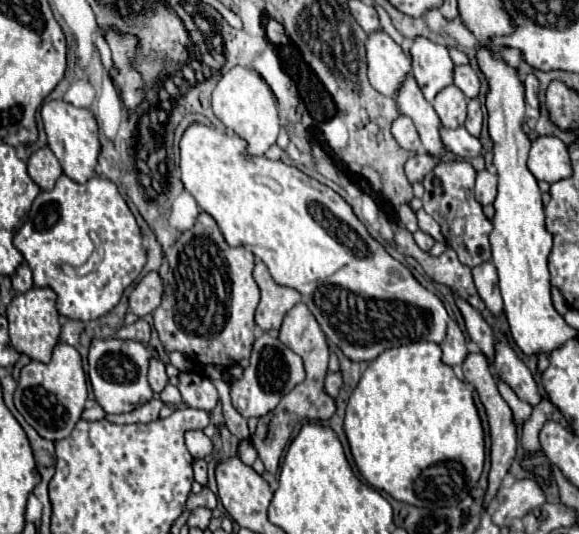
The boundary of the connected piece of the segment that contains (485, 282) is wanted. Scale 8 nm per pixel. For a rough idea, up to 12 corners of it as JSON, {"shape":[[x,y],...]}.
{"shape":[[493,263],[473,267],[479,297],[497,317],[503,313],[503,299]]}

